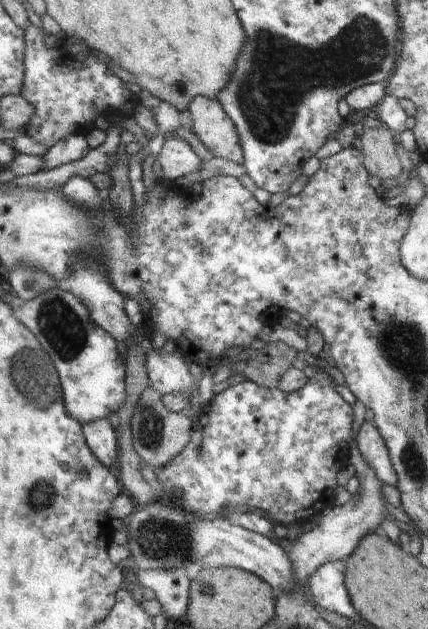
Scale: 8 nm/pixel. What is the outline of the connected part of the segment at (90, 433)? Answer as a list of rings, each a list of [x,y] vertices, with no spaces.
[[[107,419],[83,424],[82,432],[93,455],[107,469],[113,465],[118,465],[118,437]]]

